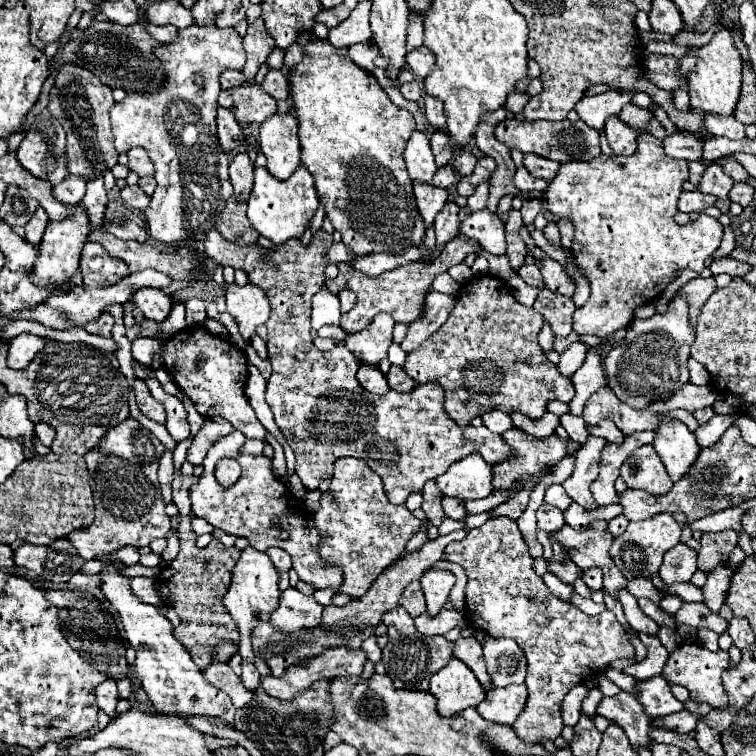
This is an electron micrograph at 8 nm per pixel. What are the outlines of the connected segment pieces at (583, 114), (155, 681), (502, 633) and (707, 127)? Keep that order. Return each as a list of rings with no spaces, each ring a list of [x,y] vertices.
[[[608,90],[604,94],[598,96],[584,96],[578,104],[576,104],[576,112],[580,116],[580,120],[584,120],[588,126],[592,128],[604,128],[604,122],[610,116],[618,116],[618,112],[622,110],[624,104],[628,104],[632,100],[634,92],[622,92],[622,90]]]
[[[106,566],[102,576],[102,592],[110,604],[118,610],[126,638],[130,646],[138,652],[136,656],[136,676],[142,684],[142,690],[148,694],[154,710],[158,714],[182,714],[182,716],[216,716],[224,720],[230,728],[234,724],[234,706],[230,696],[214,688],[204,676],[202,668],[194,664],[186,648],[174,638],[172,624],[160,614],[156,606],[140,602],[130,590],[130,578],[120,574],[120,568]]]
[[[506,516],[490,518],[484,526],[472,528],[464,540],[450,542],[444,550],[450,562],[460,564],[466,570],[468,584],[466,584],[466,618],[474,630],[484,630],[494,638],[512,638],[524,650],[528,658],[528,702],[524,712],[514,722],[514,730],[522,740],[528,742],[542,742],[542,738],[558,738],[564,724],[560,716],[562,698],[568,694],[570,688],[576,684],[594,678],[602,666],[608,666],[616,658],[634,658],[634,648],[628,642],[626,630],[620,626],[616,616],[610,610],[604,610],[598,616],[586,616],[574,604],[556,598],[544,580],[536,576],[532,570],[532,556],[528,552],[526,542],[522,540],[522,532],[518,524]]]
[[[704,116],[704,132],[710,136],[726,136],[732,140],[746,138],[744,126],[734,116]]]

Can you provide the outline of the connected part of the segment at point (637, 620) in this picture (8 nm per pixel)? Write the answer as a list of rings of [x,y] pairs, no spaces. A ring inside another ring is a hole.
[[[626,588],[618,590],[618,602],[622,604],[624,608],[624,616],[628,620],[628,624],[636,630],[636,632],[646,632],[646,634],[656,634],[658,632],[658,624],[648,618],[640,608],[638,608],[638,602],[632,594],[628,594]]]

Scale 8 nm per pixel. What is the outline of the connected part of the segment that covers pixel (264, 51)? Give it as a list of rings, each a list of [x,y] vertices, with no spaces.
[[[258,18],[248,26],[248,32],[244,36],[244,50],[246,50],[246,64],[242,68],[244,76],[252,80],[258,72],[258,68],[266,62],[268,54],[276,48],[274,38],[268,34],[264,20]]]

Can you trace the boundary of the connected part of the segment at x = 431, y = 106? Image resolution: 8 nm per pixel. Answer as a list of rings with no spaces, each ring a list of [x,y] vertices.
[[[426,94],[424,96],[424,116],[434,128],[446,130],[446,114],[444,114],[444,102],[442,100]]]

